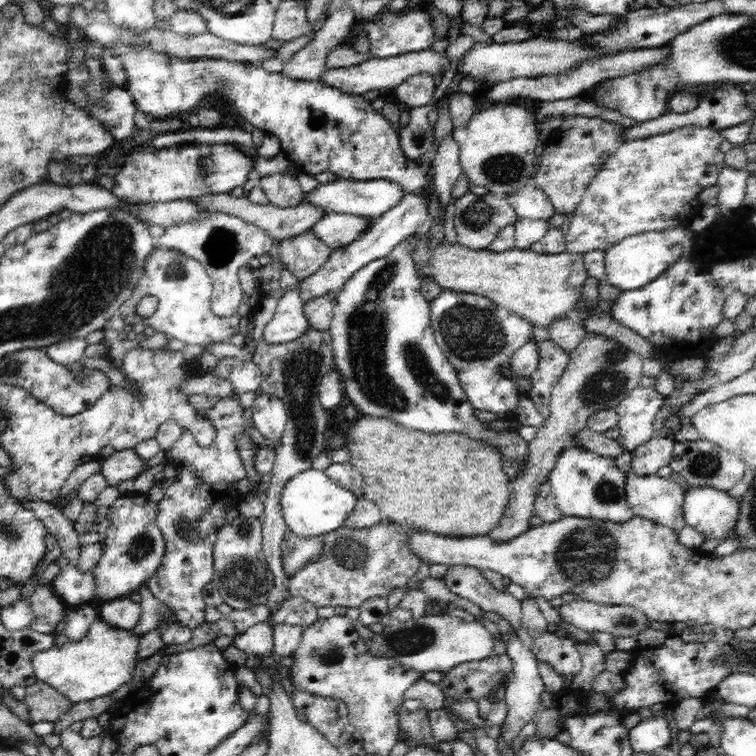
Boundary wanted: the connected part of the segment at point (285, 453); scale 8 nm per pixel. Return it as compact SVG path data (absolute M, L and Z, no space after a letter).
M310 328L301 338L286 344L267 344L262 338L256 338L256 350L252 353L251 361L261 370L261 394L279 398L288 413L282 443L275 449L271 481L263 496L264 512L260 515L263 524L263 554L275 580L274 588L286 593L282 584L286 572L283 568L281 544L289 530L282 516L280 496L284 484L296 473L312 468L314 458L328 448L326 432L329 411L322 408L319 401L319 384L321 376L335 368L330 331Z

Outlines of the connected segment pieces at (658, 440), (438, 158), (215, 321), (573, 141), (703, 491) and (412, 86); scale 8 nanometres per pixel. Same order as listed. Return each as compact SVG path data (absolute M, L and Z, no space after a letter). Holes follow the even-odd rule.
M656 434L648 442L640 444L631 451L631 474L648 476L656 474L659 468L668 465L671 459L675 440L668 436Z
M453 134L446 136L437 149L431 166L434 169L434 184L436 189L436 199L440 201L446 211L452 200L451 190L458 176L463 173L460 166L459 145L453 139Z
M154 246L148 260L145 261L143 277L138 281L132 296L118 308L117 313L126 324L134 325L138 322L151 325L156 333L164 332L170 340L176 339L187 345L226 343L232 336L238 334L238 325L244 316L252 316L259 307L262 298L262 289L254 281L253 268L248 263L238 271L239 283L243 292L238 312L234 316L222 318L211 311L211 296L214 288L212 277L206 267L194 257L188 258L177 250L168 250ZM144 296L156 296L158 304L155 312L148 318L140 317L136 313L136 305Z
M569 115L564 118L560 128L552 133L545 145L540 168L534 178L539 190L549 197L556 214L567 215L576 210L602 162L625 144L625 138L621 136L624 132L625 128L620 124L603 121L599 117Z
M686 487L683 513L686 524L705 535L706 540L726 541L739 515L739 501L712 487Z
M416 74L404 80L395 88L394 94L400 103L408 107L418 108L432 103L433 94L437 89L434 77Z

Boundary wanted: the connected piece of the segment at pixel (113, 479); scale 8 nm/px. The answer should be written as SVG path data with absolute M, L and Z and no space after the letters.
M134 449L116 451L101 462L100 474L109 485L117 486L123 480L136 479L145 471L146 461Z

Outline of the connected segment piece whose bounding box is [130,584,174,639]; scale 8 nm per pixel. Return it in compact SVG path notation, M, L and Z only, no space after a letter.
M146 584L139 589L139 594L142 597L142 601L139 603L142 615L138 625L130 631L141 639L150 630L160 628L160 624L164 624L166 620L172 620L174 613L168 605L164 605L150 593Z

